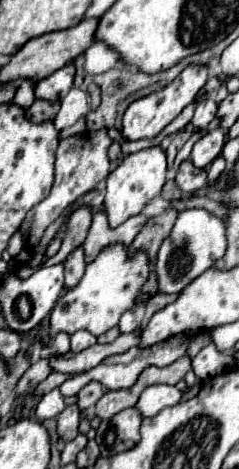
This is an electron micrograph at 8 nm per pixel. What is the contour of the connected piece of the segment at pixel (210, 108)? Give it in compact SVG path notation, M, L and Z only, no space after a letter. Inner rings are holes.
M204 98L202 102L198 102L196 112L194 112L194 116L192 116L192 126L194 126L196 130L206 128L206 126L214 120L216 110L218 110L218 106L216 106L216 102L214 102L212 98Z

